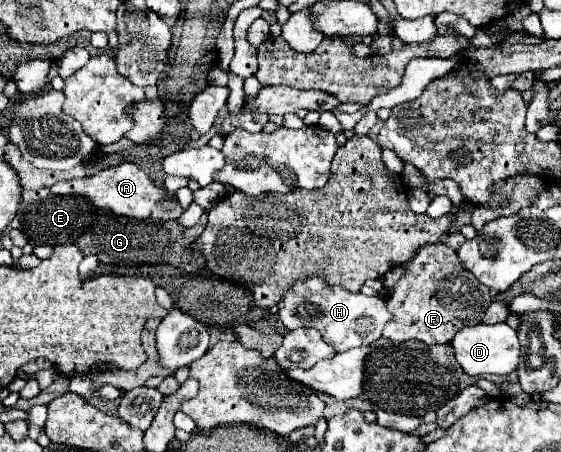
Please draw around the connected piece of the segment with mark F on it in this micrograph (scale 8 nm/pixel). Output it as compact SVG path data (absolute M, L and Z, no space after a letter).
M445 244L423 246L417 250L415 258L405 264L405 270L405 276L387 298L393 320L383 330L385 338L393 342L415 338L425 344L447 344L461 328L483 322L483 314L491 304L491 292L461 266L453 248Z

